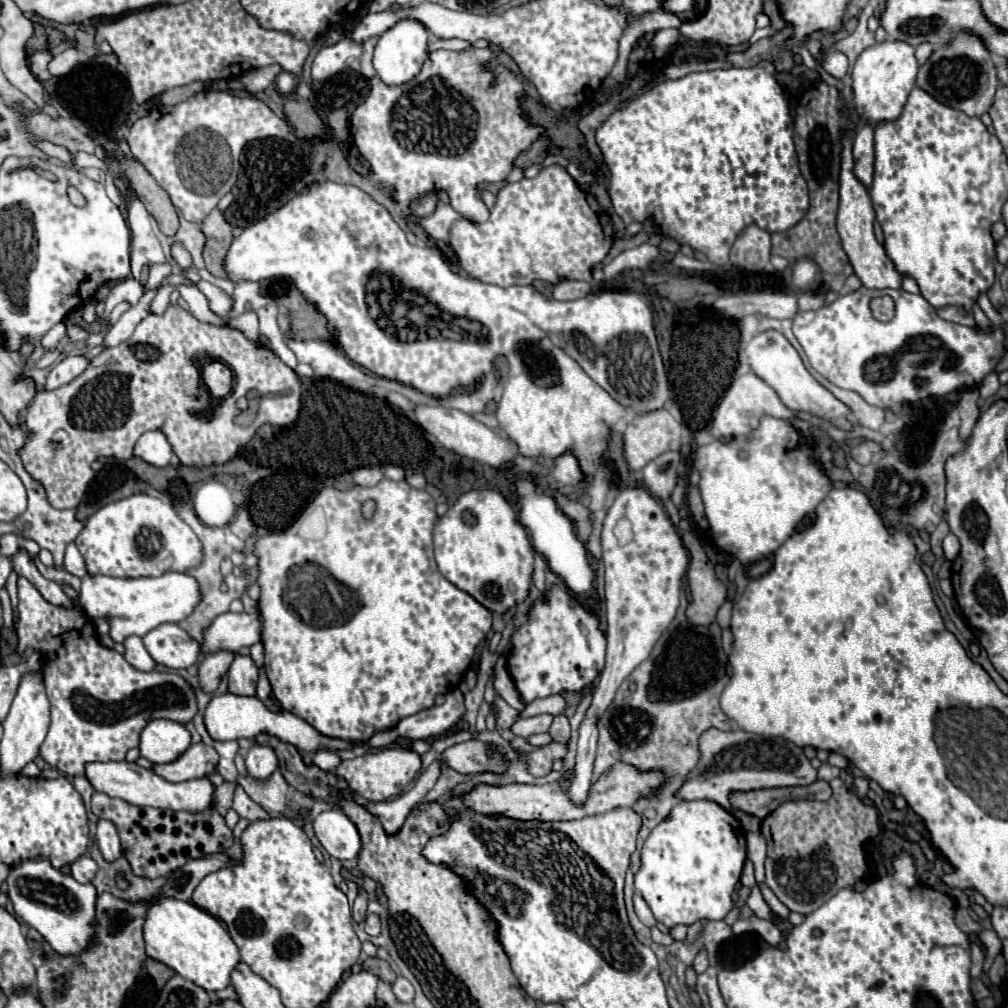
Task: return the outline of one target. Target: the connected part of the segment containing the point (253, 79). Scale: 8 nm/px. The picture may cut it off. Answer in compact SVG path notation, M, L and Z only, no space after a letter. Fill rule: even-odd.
M270 65L270 67L262 67L262 69L252 69L252 71L244 73L242 83L246 85L248 91L254 91L254 93L266 91L274 83L278 71L280 71L278 65Z

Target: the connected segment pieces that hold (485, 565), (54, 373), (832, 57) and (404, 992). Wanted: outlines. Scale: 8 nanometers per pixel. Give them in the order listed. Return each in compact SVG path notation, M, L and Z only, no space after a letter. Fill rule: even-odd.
M494 489L464 493L434 525L434 553L440 573L470 593L488 611L504 613L526 599L533 572L534 549L509 501ZM466 513L474 519L464 519Z
M68 355L62 361L58 361L46 379L46 389L58 389L70 381L74 381L78 375L86 371L90 365L90 359L86 355Z
M818 53L818 59L824 59L824 69L830 73L830 75L834 75L836 79L840 79L840 77L844 77L846 73L848 73L848 59L842 55L842 53Z
M398 977L396 983L394 983L394 993L400 1001L412 1001L414 999L414 987L410 985L408 979L404 977Z

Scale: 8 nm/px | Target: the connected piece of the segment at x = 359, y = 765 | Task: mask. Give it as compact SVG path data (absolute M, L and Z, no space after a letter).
M380 749L374 753L366 753L362 757L356 757L352 761L342 761L340 767L336 767L336 775L346 779L350 789L362 795L368 801L386 801L388 797L394 797L402 793L410 783L416 779L416 775L422 769L422 759L416 751L412 749Z

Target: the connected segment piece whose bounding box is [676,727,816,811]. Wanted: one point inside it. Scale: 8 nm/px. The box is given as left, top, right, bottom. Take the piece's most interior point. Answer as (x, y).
(730, 761)

